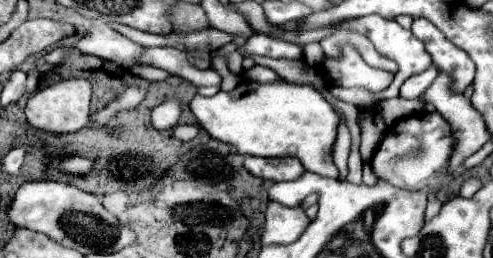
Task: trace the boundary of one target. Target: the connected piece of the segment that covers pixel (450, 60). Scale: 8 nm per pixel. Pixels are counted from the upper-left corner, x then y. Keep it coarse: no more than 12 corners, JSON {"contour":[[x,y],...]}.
{"contour":[[427,18],[411,32],[433,66],[455,78],[457,92],[473,82],[473,60]]}

